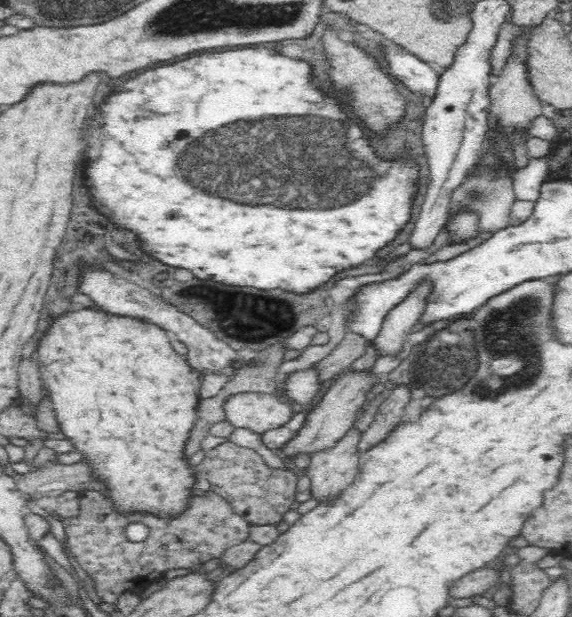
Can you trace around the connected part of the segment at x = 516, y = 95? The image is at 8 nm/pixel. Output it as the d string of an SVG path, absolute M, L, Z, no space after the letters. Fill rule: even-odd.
M521 44L517 50L510 56L507 64L501 69L498 77L492 78L488 96L491 98L490 110L493 117L497 117L500 126L511 132L513 128L529 128L529 124L537 116L543 115L542 102L537 99L537 95L531 91L531 85L527 83L527 69L525 69L525 50L524 44Z

